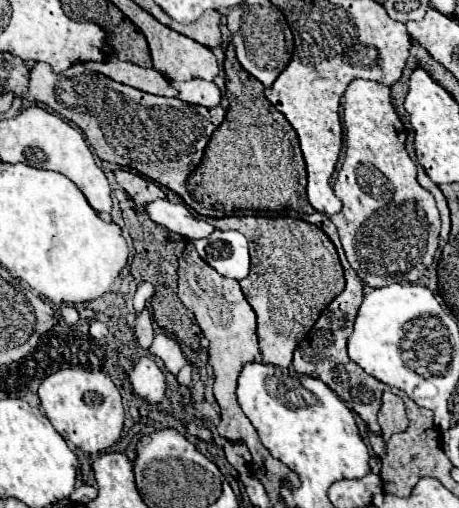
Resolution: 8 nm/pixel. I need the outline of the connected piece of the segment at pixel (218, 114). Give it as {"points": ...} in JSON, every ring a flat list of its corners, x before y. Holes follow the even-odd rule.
{"points":[[35,63,31,69,31,83,25,95,31,101,49,105,55,113,73,121,87,137,91,149,101,161,131,167,149,179,175,191,189,207,201,215,221,217,221,211,203,211,189,195,185,187,187,175,199,165,203,149,211,133,223,123,225,109,201,107,185,103,177,97,159,97,135,87,117,83,101,73,87,71,81,63,71,65,63,73,53,73,47,63],[139,111,139,121,137,121]]}

